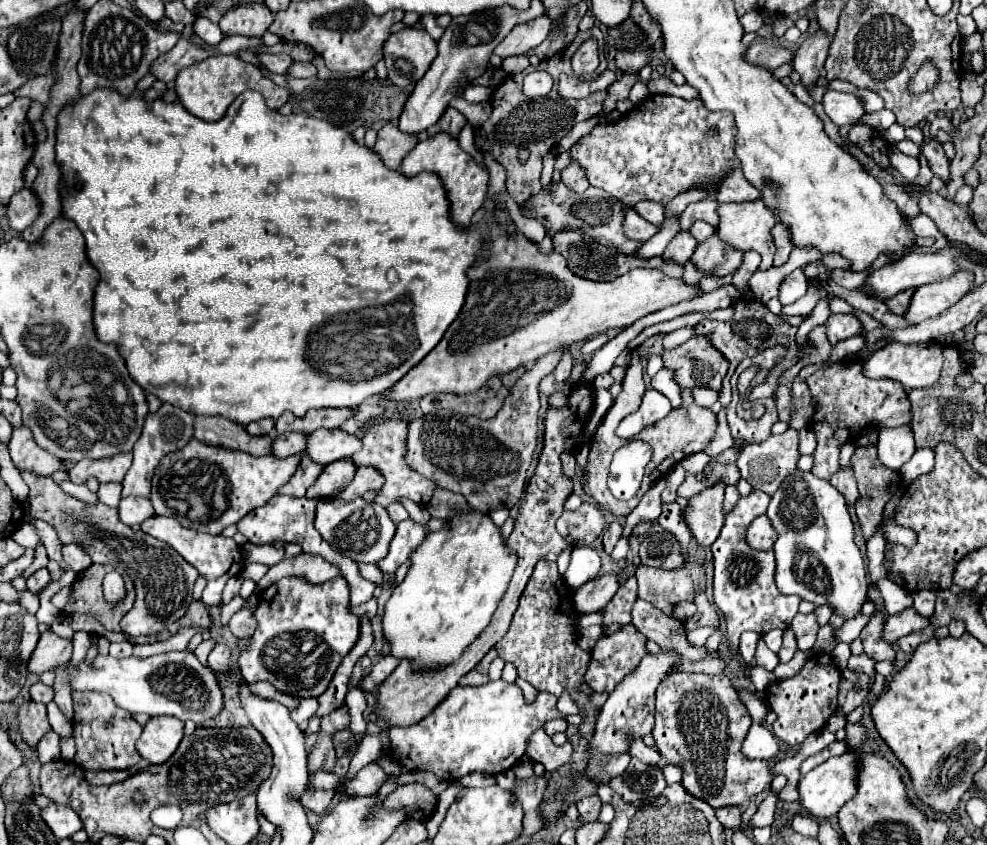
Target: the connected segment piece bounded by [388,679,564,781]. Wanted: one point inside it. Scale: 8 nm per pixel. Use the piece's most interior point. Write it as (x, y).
(486, 729)

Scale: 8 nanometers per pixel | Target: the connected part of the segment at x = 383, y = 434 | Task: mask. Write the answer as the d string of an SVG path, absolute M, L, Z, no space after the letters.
M394 419L380 421L378 425L368 427L366 435L362 437L364 447L356 455L352 455L352 459L358 467L372 465L384 475L386 483L380 489L374 502L382 507L388 507L392 501L396 501L400 497L412 499L418 505L426 505L436 489L436 485L432 481L424 479L420 473L414 473L414 469L410 469L410 465L406 465L406 433L408 433L408 425L404 421L394 421Z

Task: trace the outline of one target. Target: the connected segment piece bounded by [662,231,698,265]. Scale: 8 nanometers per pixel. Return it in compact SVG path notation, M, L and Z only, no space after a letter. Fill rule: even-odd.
M688 231L688 233L678 233L678 235L668 243L668 247L666 247L666 251L664 251L662 257L668 259L668 261L676 261L676 263L684 265L684 263L692 257L696 245L698 245L698 241L694 241L694 237L692 237L690 231Z

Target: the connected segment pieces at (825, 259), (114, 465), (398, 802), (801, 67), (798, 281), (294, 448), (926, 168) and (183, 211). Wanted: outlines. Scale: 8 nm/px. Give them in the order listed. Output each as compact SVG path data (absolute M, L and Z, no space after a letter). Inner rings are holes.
M839 254L824 255L821 260L828 270L848 269L850 267L850 262ZM843 262L845 262L845 265L843 265Z
M120 453L104 459L82 459L70 471L70 481L82 485L88 477L96 477L100 483L122 481L132 463L132 453Z
M408 783L396 787L386 799L384 799L388 809L398 809L406 807L410 809L410 819L418 821L428 821L436 809L438 797L422 783Z
M818 29L810 37L806 37L806 41L796 51L794 69L802 77L804 87L816 83L816 79L820 75L820 69L824 67L824 61L828 57L828 49L830 49L832 39L834 37L832 35L826 35L824 29Z
M796 269L792 271L780 285L780 293L778 293L778 299L782 305L790 305L794 303L796 299L800 299L804 293L806 293L806 287L808 287L808 279L804 277L802 269Z
M284 433L272 443L272 453L276 457L290 457L296 453L306 453L306 433Z
M924 155L919 156L920 162L920 173L918 173L918 177L916 177L916 181L912 183L912 185L924 185L924 183L930 183L930 179L932 179L932 173L930 173L930 165L926 165L926 158Z
M96 89L86 97L80 97L76 103L72 103L68 109L64 109L58 115L58 141L56 141L56 161L62 165L62 175L66 181L66 193L62 197L62 215L70 221L74 221L78 225L78 229L82 231L84 239L86 239L86 253L90 263L98 269L100 273L100 283L94 295L94 327L96 327L96 335L100 341L110 343L116 341L120 345L120 353L126 361L126 367L132 375L132 379L136 383L140 383L140 387L152 395L156 395L162 403L172 403L174 407L182 407L194 415L220 415L226 419L232 419L236 423L248 425L250 421L258 421L264 417L274 417L278 419L284 411L290 411L298 417L302 417L308 409L322 409L322 407L358 407L364 399L384 393L386 389L390 389L396 381L400 381L414 365L418 365L426 353L430 353L440 339L444 337L446 329L452 325L452 321L458 317L462 305L466 303L466 293L470 287L470 279L466 277L466 269L474 267L476 261L482 255L484 249L484 241L480 239L480 231L476 229L462 229L458 225L454 225L452 217L450 217L450 201L446 201L446 189L442 189L442 181L438 181L438 177L434 177L434 173L418 173L418 177L402 177L402 173L386 169L386 165L382 165L382 159L378 157L378 153L374 153L374 149L368 149L366 145L358 145L350 133L336 129L334 125L314 119L314 117L306 117L306 115L280 115L278 111L272 111L266 107L264 97L260 93L254 91L246 91L242 93L226 111L226 115L216 121L216 123L208 123L202 121L198 117L194 117L192 113L188 113L180 103L164 103L162 99L156 99L154 103L144 103L142 97L122 97L120 93L114 93L112 89ZM394 269L398 275L398 283L392 285L390 289L384 289L386 283L386 275L388 271Z

